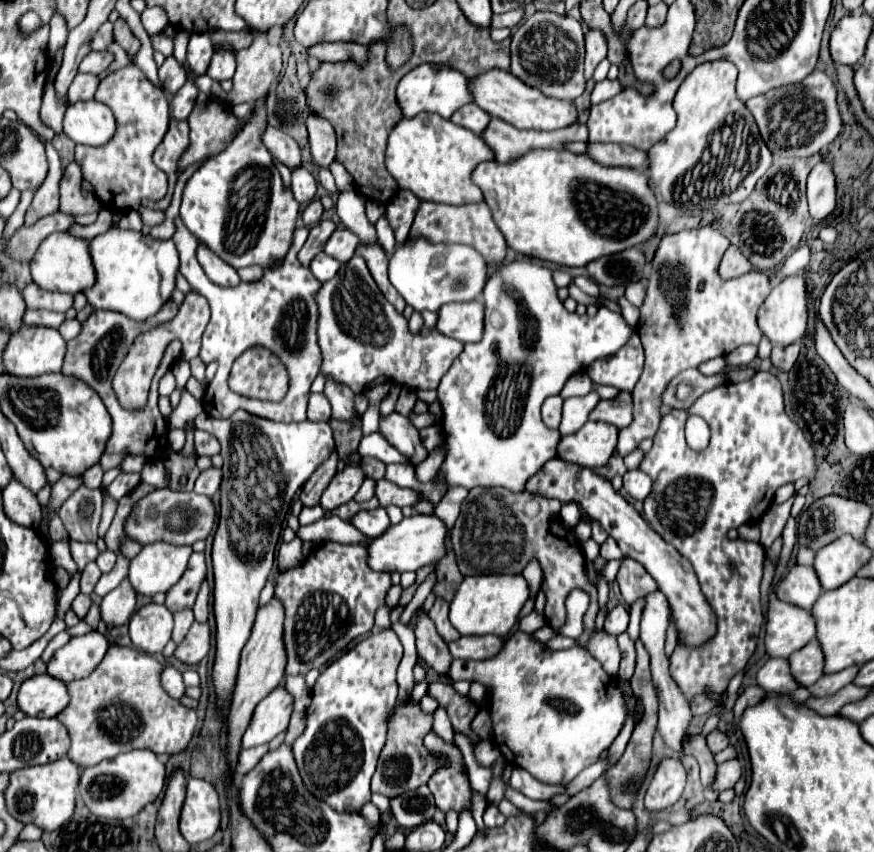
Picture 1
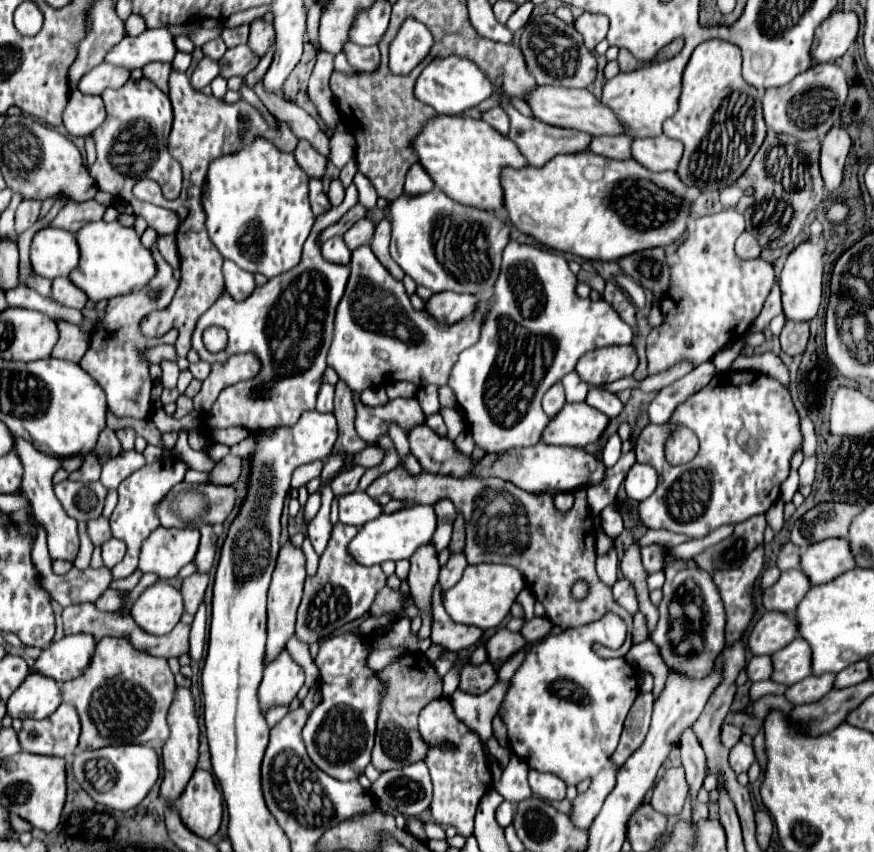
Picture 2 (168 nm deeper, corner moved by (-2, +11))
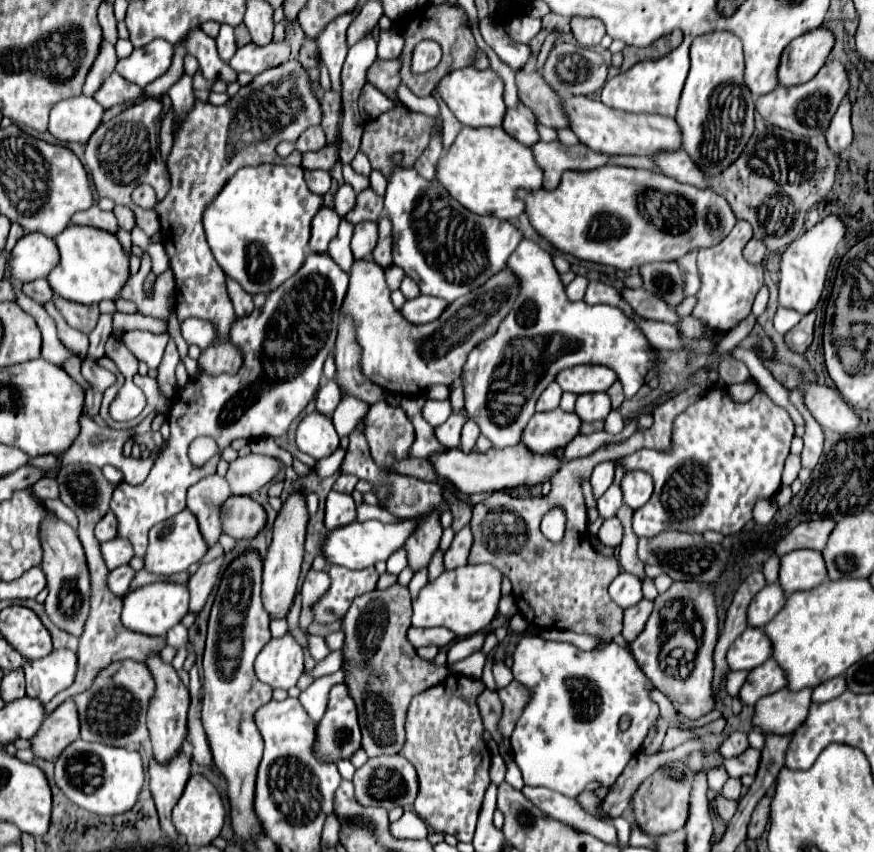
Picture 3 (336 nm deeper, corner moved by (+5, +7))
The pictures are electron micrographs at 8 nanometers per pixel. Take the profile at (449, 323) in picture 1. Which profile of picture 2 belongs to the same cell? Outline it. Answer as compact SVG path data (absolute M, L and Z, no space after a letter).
M443 291L435 293L425 303L425 311L431 313L439 323L453 325L463 317L469 317L469 313L473 313L473 309L477 307L477 301L479 299L475 295L459 295L453 291Z

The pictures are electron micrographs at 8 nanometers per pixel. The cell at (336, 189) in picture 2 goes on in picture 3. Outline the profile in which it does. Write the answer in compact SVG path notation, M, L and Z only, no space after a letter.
M342 185L338 191L336 191L336 197L334 197L334 211L340 215L340 217L346 217L356 205L356 193L350 185Z

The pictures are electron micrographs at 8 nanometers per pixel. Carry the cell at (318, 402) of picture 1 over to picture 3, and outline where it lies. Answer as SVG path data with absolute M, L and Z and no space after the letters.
M330 379L324 387L320 387L320 391L316 395L316 411L332 417L338 403L340 403L340 389L338 389L338 383L334 379Z

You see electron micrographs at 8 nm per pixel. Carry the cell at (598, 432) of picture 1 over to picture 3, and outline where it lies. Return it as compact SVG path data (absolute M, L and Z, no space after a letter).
M560 407L546 413L536 413L526 429L522 431L522 445L526 445L532 453L548 453L552 449L564 449L580 431L580 417L576 413L566 413Z

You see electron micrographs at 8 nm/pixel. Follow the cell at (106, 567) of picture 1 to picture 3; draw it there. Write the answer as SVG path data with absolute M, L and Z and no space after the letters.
M116 537L112 541L102 543L102 557L108 565L108 569L116 569L120 565L128 565L130 559L134 557L134 549L130 545L130 541L126 541L124 537Z

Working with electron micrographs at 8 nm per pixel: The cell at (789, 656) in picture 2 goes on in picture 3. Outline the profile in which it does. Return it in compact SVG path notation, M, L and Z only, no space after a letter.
M768 659L748 673L748 679L742 685L738 697L744 705L754 705L760 697L776 693L782 687L786 687L784 671L776 665L776 661Z

